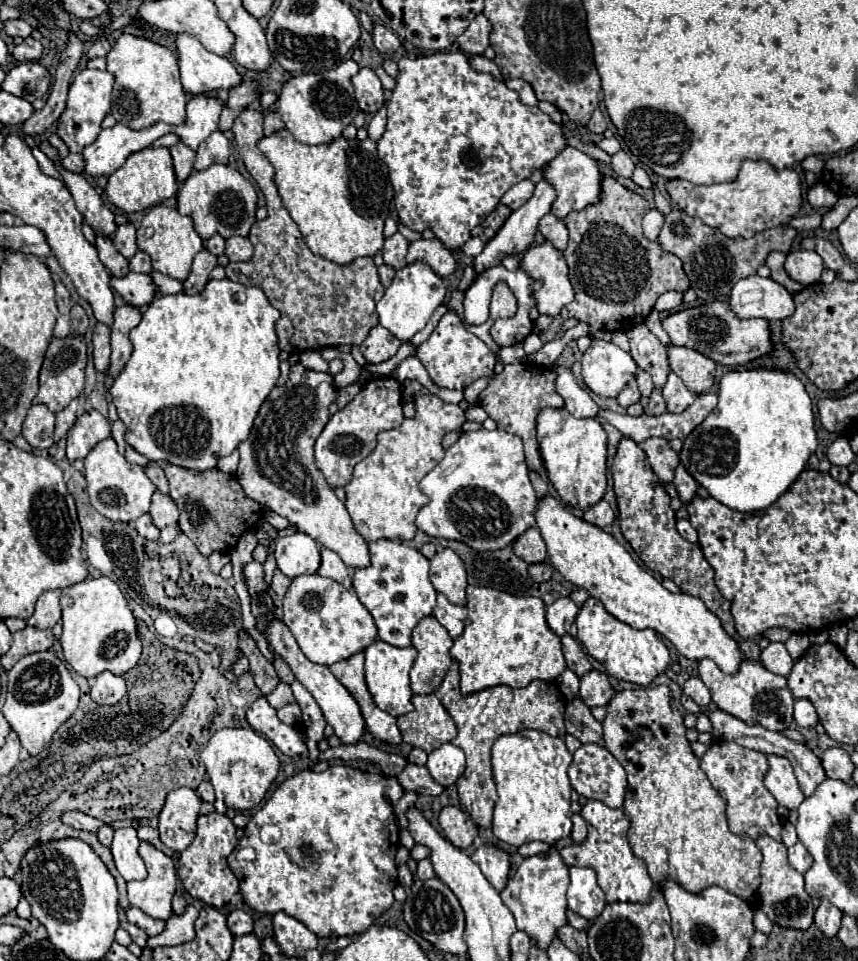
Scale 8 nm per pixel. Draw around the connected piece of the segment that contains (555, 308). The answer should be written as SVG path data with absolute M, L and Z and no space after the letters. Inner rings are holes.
M545 241L537 247L529 247L523 253L521 267L531 279L541 283L541 287L533 293L539 313L555 317L563 305L573 301L573 287L567 277L565 257L551 243Z

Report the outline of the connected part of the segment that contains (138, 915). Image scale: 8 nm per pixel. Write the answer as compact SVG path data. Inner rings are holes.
M129 907L129 909L127 909L127 919L129 919L129 923L135 923L137 927L141 927L149 937L159 935L159 933L165 929L165 921L151 919L149 915L145 915L143 911L139 911L139 909L135 909L135 907Z

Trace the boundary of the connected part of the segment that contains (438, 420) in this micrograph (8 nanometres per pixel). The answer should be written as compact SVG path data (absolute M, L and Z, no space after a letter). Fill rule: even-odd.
M419 395L415 397L415 417L405 419L397 429L391 431L381 431L377 435L377 447L367 455L361 463L355 465L351 481L343 487L345 489L345 507L351 515L351 521L357 529L357 533L367 541L377 541L377 539L401 539L409 541L415 537L417 527L415 527L415 515L417 511L429 501L421 491L419 491L419 481L443 459L443 447L441 447L441 437L449 431L461 431L465 423L465 413L459 405L449 405L441 401L437 395Z

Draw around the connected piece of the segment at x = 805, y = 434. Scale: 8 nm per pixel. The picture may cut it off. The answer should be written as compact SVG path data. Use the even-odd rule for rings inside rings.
M773 369L729 371L721 379L717 395L717 407L685 437L683 449L679 451L679 461L689 475L725 507L741 513L767 509L791 487L791 483L795 483L795 479L807 467L809 457L817 451L811 397L793 373Z

